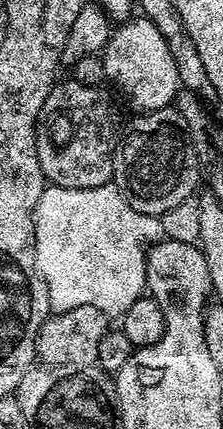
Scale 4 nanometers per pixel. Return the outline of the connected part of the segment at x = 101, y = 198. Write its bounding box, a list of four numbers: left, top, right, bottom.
[33,184,162,316]

